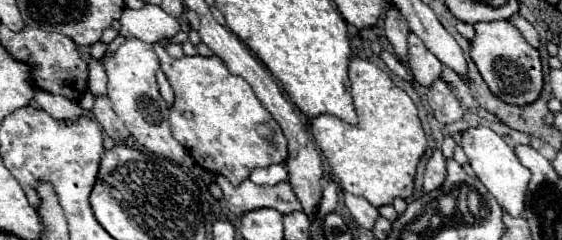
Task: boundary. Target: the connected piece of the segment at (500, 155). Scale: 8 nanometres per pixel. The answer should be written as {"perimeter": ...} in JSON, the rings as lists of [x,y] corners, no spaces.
{"perimeter":[[[479,126],[479,128],[471,128],[471,130],[463,132],[463,144],[461,146],[469,158],[469,164],[475,172],[475,176],[497,198],[501,208],[513,218],[521,216],[531,172],[517,160],[515,152],[505,144],[505,140],[501,136],[497,136],[493,130]]]}

